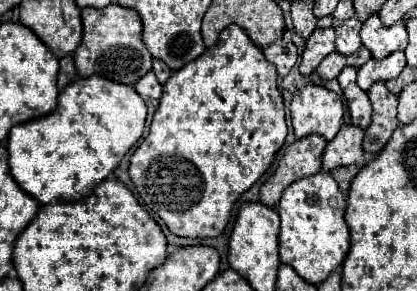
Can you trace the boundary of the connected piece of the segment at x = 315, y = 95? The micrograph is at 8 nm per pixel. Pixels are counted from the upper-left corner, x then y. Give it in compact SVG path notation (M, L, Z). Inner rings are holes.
M305 85L291 99L291 119L297 139L319 133L331 141L343 123L343 101L323 85Z

